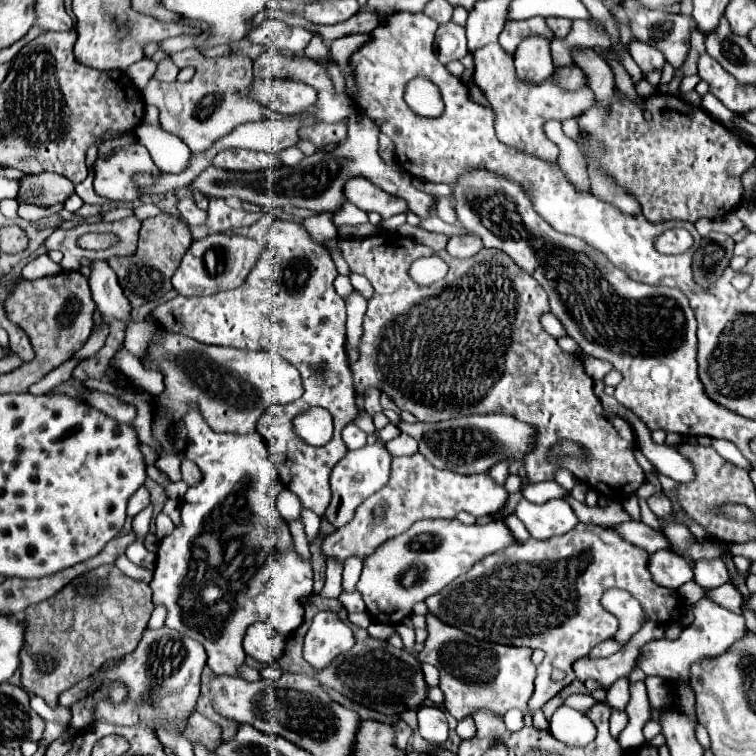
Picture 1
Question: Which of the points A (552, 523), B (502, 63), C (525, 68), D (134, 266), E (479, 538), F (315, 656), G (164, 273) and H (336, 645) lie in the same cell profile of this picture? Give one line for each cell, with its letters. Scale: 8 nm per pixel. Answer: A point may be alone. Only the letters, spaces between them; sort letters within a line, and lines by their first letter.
A
B
C
D G
E
F H

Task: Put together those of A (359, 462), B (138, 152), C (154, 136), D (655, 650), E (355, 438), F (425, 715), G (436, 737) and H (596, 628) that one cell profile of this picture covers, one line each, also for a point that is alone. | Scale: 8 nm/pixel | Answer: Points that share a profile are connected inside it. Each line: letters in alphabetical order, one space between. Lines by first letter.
A
B
C
D
E
F G
H

